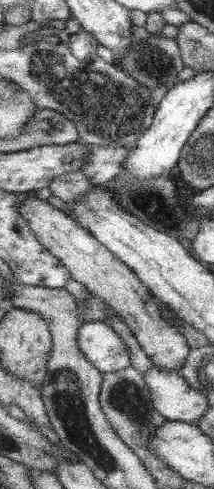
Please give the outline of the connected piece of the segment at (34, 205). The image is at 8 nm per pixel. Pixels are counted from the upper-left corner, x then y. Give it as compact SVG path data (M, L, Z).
M25 194L22 195L18 208L29 221L39 240L71 271L72 279L81 283L90 294L105 300L110 304L110 308L118 312L118 316L126 323L140 348L157 369L180 373L192 348L180 329L165 321L161 314L161 306L157 307L154 294L137 276L134 269L115 256L114 252L99 242L77 220L67 216L49 202Z

